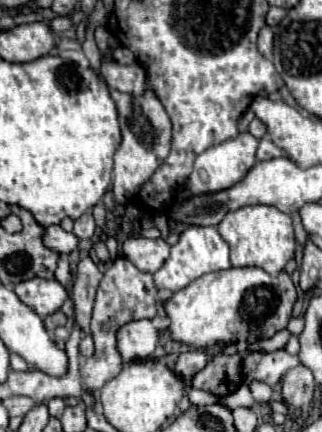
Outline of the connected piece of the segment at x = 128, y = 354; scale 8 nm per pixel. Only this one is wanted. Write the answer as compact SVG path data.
M148 318L132 320L118 328L116 346L122 362L134 362L148 358L158 344L158 330L152 326Z

